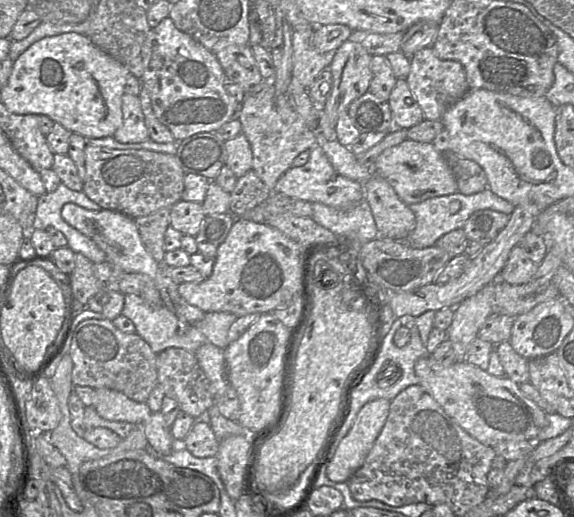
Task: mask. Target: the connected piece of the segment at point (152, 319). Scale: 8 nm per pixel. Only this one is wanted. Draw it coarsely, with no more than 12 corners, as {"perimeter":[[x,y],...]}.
{"perimeter":[[125,296],[121,315],[156,354],[195,352],[205,343],[225,349],[238,318],[208,312],[180,321],[165,305]]}

